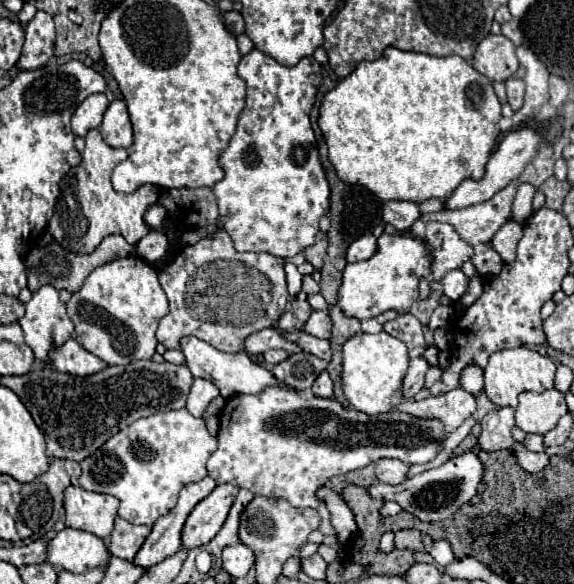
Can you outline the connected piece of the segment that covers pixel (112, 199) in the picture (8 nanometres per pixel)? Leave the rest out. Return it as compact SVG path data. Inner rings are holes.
M98 130L88 132L86 148L82 152L82 162L62 178L60 200L54 216L48 222L48 232L58 244L62 244L64 248L76 254L90 254L110 234L120 234L130 244L136 244L140 238L144 238L150 232L150 226L144 222L144 214L152 204L156 204L160 190L148 184L136 190L136 194L116 194L110 184L110 172L124 158L128 158L124 148L108 146Z

